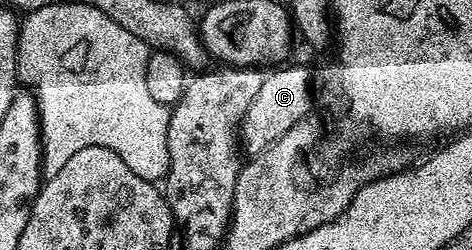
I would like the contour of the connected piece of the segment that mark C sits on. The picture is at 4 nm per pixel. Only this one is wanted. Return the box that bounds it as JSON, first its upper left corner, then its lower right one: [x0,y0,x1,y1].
[240,65,311,156]

